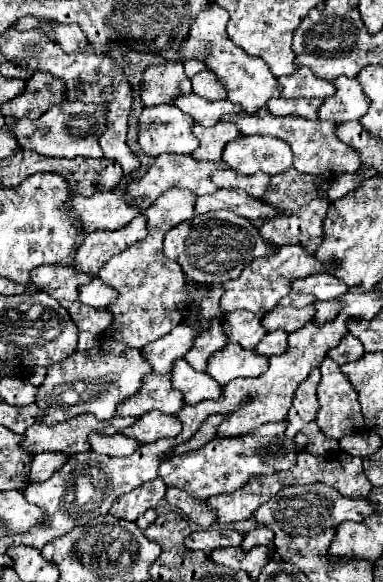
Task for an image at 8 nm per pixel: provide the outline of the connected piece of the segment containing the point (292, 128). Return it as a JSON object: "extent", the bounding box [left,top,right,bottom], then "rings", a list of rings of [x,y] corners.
{"extent":[222,108,362,180],"rings":[[[262,108],[262,112],[258,116],[238,112],[238,114],[224,116],[222,120],[234,122],[244,136],[268,134],[268,136],[276,136],[276,138],[288,142],[294,152],[294,168],[304,174],[314,174],[314,176],[322,176],[322,178],[332,180],[344,172],[356,172],[362,164],[360,156],[354,148],[350,148],[348,144],[342,144],[342,140],[334,138],[336,124],[326,124],[322,120],[316,120],[316,122],[302,120],[300,116],[274,116],[268,108]]]}

